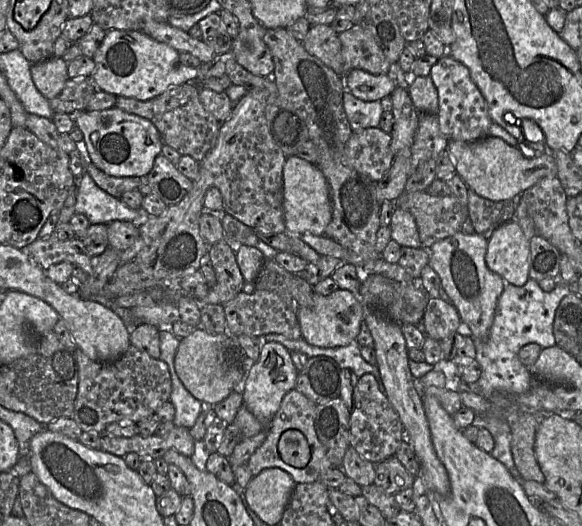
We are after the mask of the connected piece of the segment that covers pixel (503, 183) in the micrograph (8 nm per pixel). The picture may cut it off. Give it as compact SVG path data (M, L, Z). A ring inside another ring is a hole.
M487 136L473 142L450 141L446 151L451 154L456 174L476 194L491 201L520 197L541 179L557 176L556 162L549 154L527 158L517 147L497 137Z

